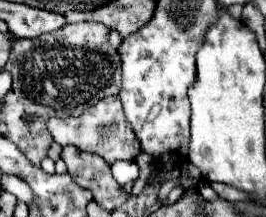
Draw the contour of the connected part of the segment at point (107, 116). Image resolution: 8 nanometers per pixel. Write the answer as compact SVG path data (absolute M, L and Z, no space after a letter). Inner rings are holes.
M117 95L113 97L105 97L101 99L97 105L93 105L91 109L87 109L81 117L53 117L47 123L49 131L53 131L53 139L57 143L61 143L61 147L65 145L75 145L81 151L91 151L91 153L99 153L105 161L109 161L109 165L117 159L135 159L139 153L139 143L135 139L135 135L131 133L131 127L127 125L127 119L123 117L123 107Z

